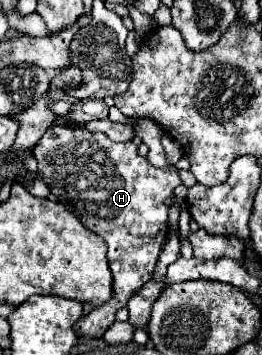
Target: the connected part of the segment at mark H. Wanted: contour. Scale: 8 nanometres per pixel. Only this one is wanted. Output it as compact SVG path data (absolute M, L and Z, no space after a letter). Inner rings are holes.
M53 125L33 147L33 157L39 163L39 175L57 195L57 199L75 213L83 225L101 235L109 247L107 259L113 273L113 295L81 321L75 323L79 335L101 337L115 321L119 307L143 287L163 251L169 225L169 207L165 201L173 197L173 189L181 183L179 169L169 165L165 169L153 167L147 159L139 157L133 141L115 143L103 133L91 133L85 127Z

